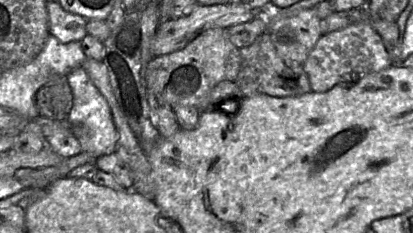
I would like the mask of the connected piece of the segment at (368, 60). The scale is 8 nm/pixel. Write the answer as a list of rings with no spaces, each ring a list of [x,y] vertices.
[[[362,19],[347,27],[323,34],[309,53],[303,67],[311,91],[326,92],[338,83],[356,82],[365,75],[379,72],[393,64],[381,36],[370,21]]]

